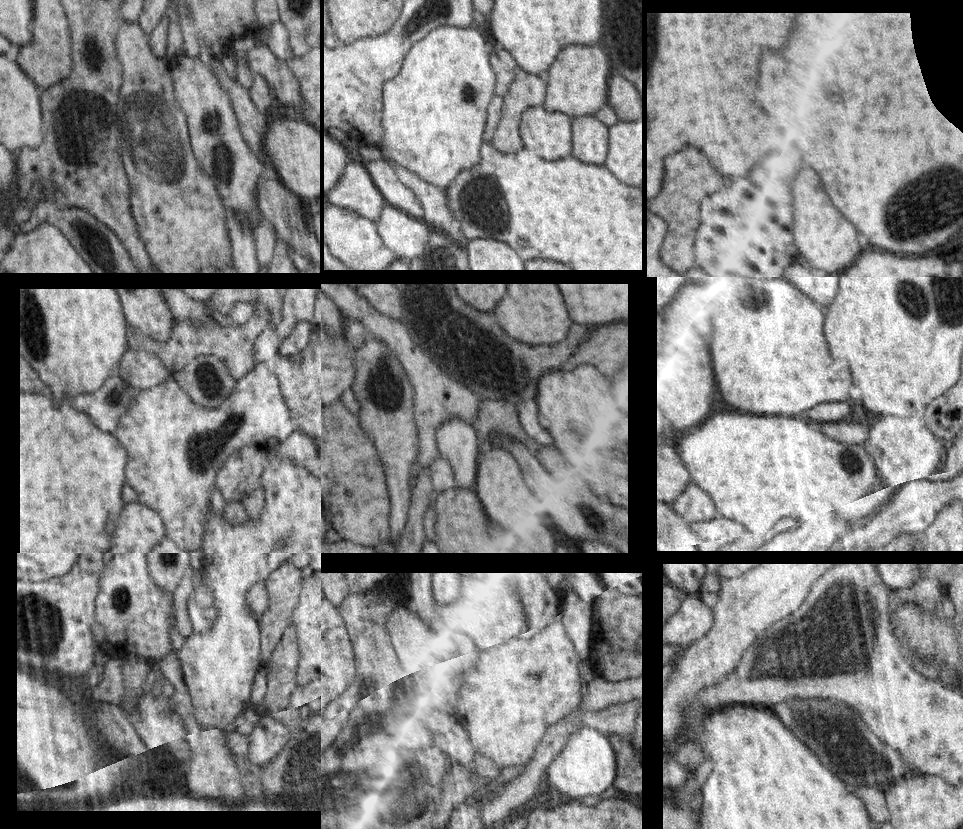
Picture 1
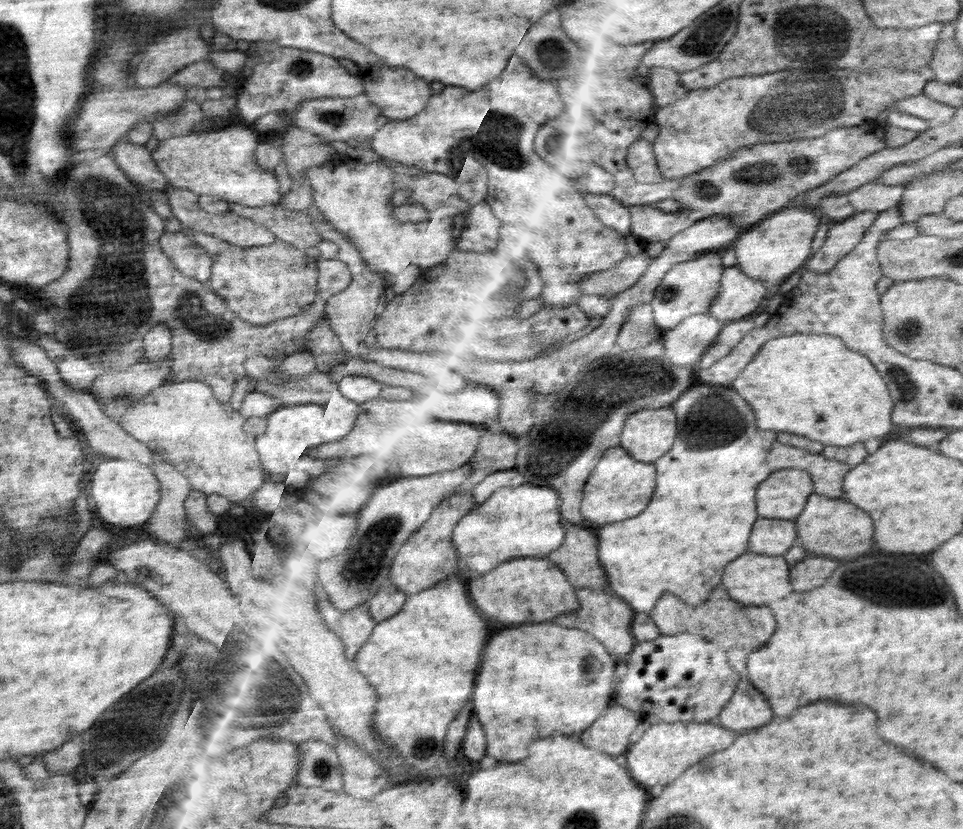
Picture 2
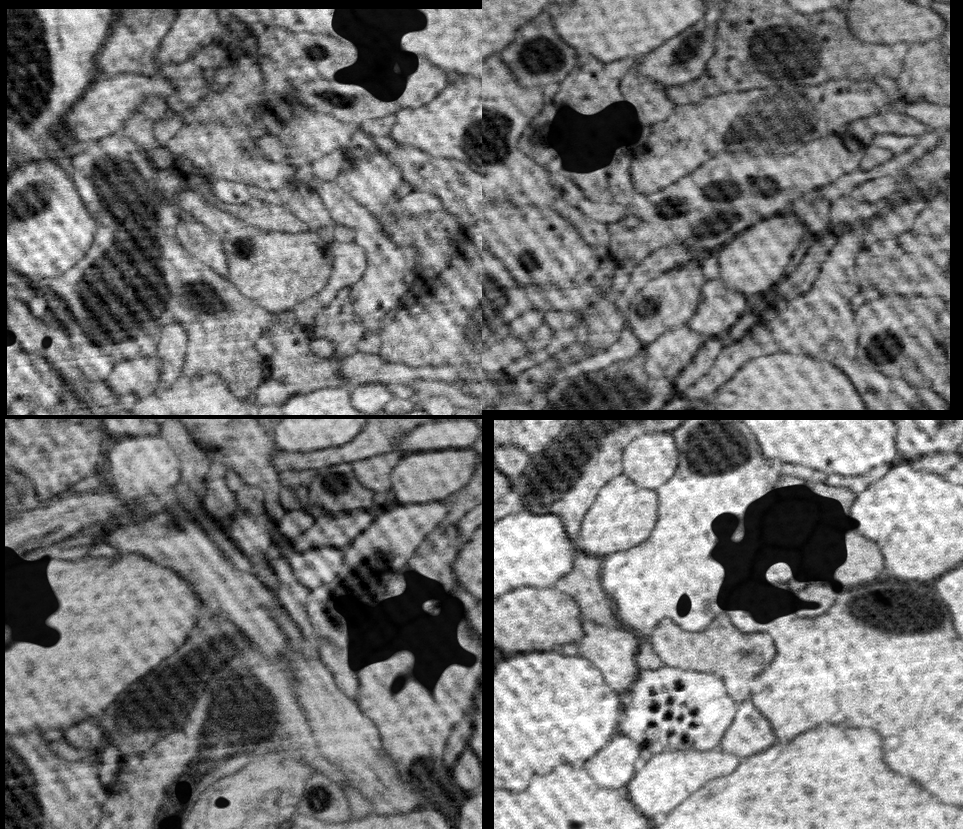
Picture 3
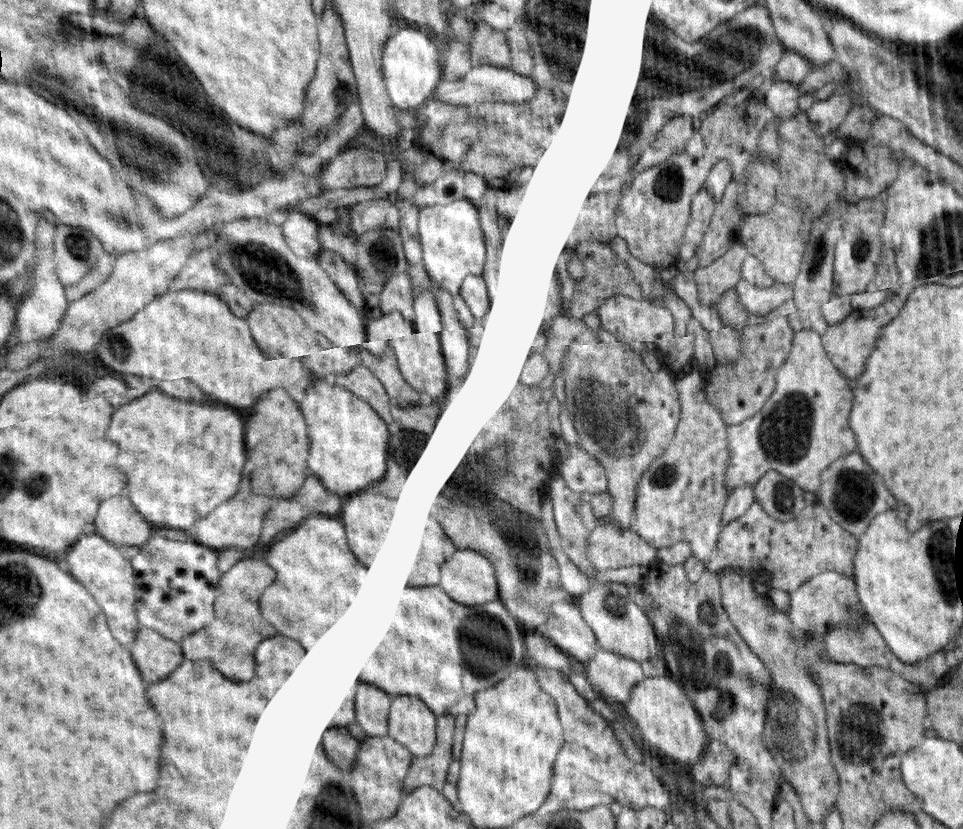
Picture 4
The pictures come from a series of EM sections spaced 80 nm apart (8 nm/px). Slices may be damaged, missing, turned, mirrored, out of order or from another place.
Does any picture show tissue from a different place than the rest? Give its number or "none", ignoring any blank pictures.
none

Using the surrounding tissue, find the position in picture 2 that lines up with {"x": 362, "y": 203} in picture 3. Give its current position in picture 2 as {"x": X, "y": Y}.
{"x": 344, "y": 217}

